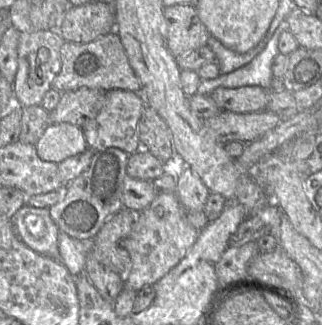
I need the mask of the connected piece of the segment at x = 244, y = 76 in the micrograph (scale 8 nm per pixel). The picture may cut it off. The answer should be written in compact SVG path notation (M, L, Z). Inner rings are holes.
M285 19L280 23L265 48L251 62L233 72L219 75L215 79L201 80L197 93L202 96L210 96L219 87L234 89L243 86L259 86L270 90L274 77L272 63L276 55L279 54L280 35L286 30L288 30L288 23Z

